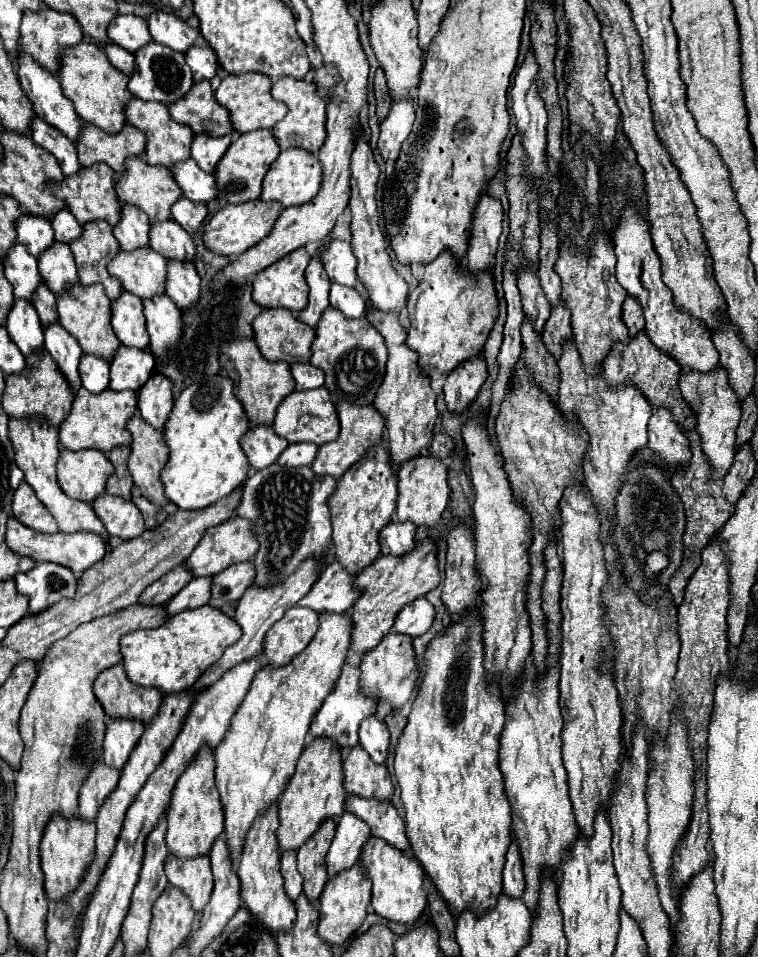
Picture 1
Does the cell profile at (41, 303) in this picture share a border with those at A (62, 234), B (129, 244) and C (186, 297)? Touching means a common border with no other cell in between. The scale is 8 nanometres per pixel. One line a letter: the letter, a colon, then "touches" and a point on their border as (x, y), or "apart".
A: apart
B: apart
C: apart

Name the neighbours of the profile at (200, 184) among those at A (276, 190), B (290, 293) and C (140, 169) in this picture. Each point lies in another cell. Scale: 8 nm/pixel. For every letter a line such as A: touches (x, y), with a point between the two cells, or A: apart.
A: apart
B: apart
C: touches (176, 182)

